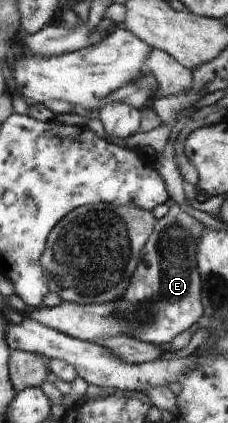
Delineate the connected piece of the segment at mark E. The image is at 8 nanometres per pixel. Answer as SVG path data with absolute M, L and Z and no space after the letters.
M177 203L156 221L155 230L144 247L140 265L119 301L103 305L75 305L62 302L51 308L37 308L24 314L27 319L55 329L64 335L88 342L102 343L108 336L125 334L137 340L163 345L189 330L203 315L201 277L197 271L197 241L205 233L203 225L190 217Z

